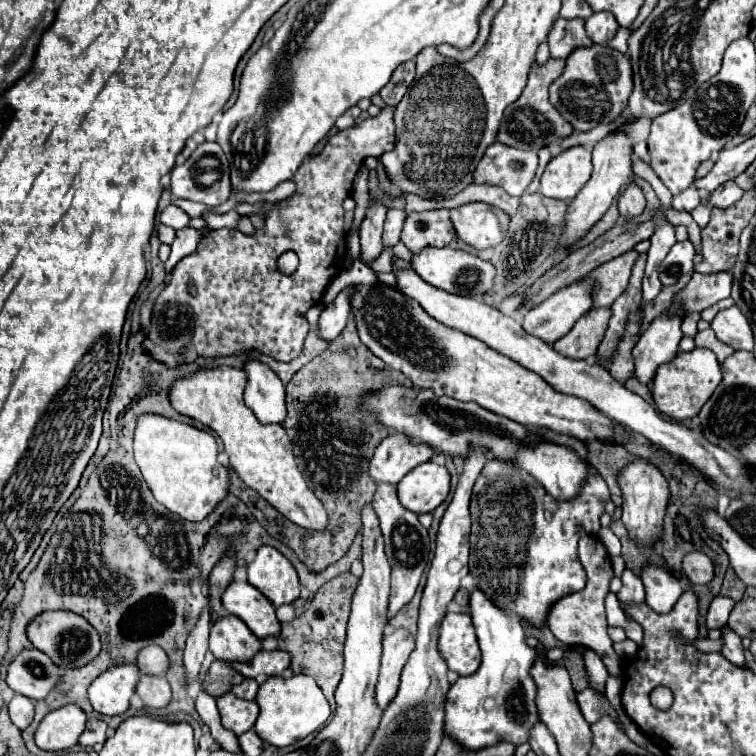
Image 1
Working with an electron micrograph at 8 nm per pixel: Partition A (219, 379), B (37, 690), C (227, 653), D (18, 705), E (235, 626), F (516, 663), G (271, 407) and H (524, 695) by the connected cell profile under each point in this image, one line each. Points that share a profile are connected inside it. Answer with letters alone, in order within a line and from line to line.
A
B
C E
D
F H
G

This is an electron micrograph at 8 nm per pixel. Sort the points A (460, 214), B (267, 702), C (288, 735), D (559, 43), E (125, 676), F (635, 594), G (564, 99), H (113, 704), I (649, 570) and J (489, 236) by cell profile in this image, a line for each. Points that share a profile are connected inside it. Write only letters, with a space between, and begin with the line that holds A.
A J
B C
D
E H
F
G
I

